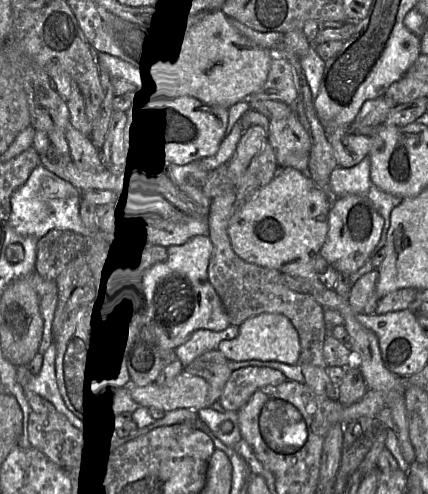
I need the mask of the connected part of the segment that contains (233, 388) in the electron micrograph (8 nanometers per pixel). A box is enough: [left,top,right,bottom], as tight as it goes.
[218,366,287,412]

